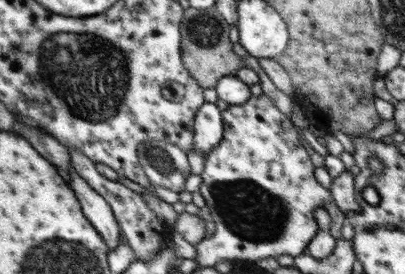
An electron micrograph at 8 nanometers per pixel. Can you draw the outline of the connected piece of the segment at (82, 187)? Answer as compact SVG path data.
M71 172L71 188L77 194L83 206L83 214L89 218L89 223L98 230L109 251L115 250L119 246L122 230L109 203L75 172Z

